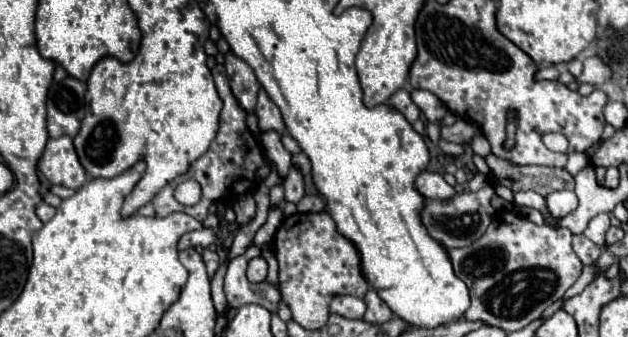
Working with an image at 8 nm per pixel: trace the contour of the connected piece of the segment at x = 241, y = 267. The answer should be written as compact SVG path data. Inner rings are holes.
M250 246L246 254L230 260L226 280L224 280L224 292L226 292L228 306L236 310L244 304L258 304L258 306L268 308L270 312L276 312L278 302L280 302L280 292L270 284L252 284L246 278L248 260L252 260L254 256L260 256L258 246Z

